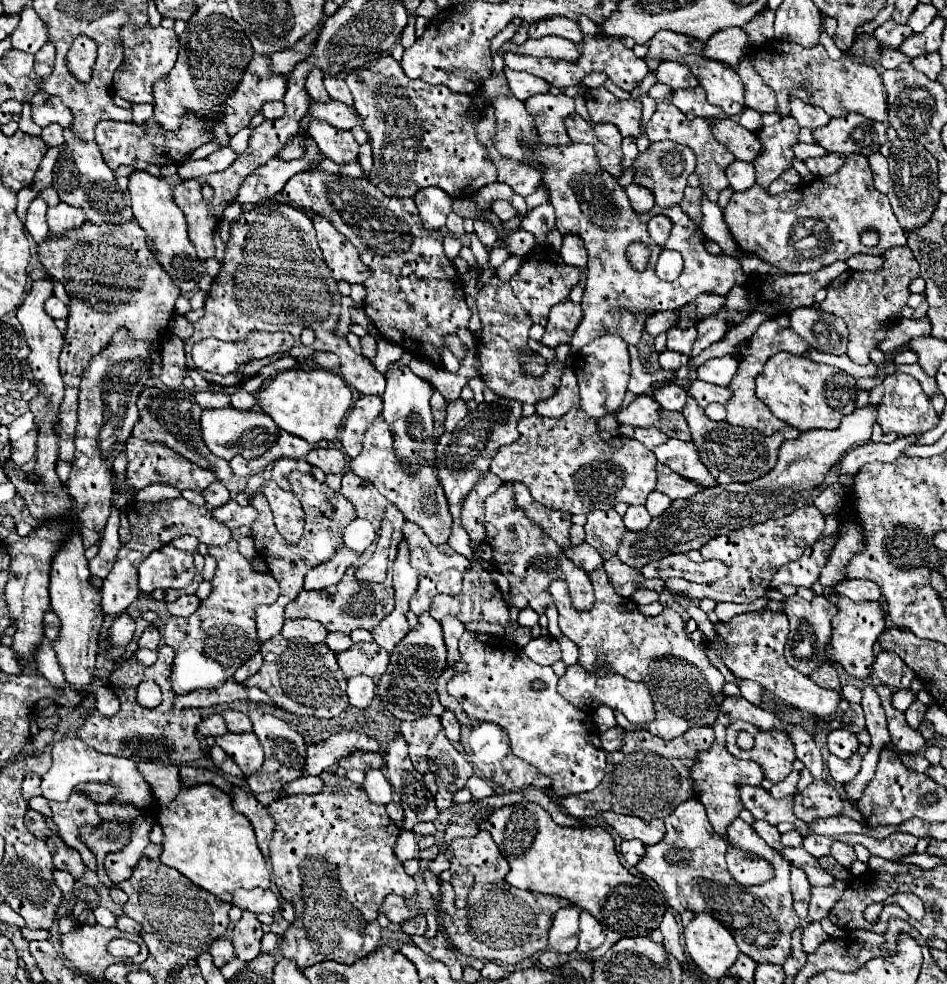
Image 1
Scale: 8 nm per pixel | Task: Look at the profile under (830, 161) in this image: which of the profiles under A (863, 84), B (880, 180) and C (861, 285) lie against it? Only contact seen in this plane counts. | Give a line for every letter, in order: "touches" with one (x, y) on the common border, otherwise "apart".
A: apart
B: apart
C: apart

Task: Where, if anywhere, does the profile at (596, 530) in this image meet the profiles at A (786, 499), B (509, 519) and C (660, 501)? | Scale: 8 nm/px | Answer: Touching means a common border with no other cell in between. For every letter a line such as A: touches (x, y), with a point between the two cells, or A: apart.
A: touches (620, 541)
B: apart
C: apart

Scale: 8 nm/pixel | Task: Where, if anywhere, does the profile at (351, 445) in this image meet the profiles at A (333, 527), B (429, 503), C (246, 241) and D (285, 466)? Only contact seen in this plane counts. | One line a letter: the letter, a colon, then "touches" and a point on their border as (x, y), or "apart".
A: apart
B: touches (363, 436)
C: touches (371, 395)
D: apart

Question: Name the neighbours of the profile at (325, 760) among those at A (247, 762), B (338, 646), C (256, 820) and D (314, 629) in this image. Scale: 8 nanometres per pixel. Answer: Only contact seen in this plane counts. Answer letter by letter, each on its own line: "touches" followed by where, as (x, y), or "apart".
A: apart
B: apart
C: apart
D: apart

